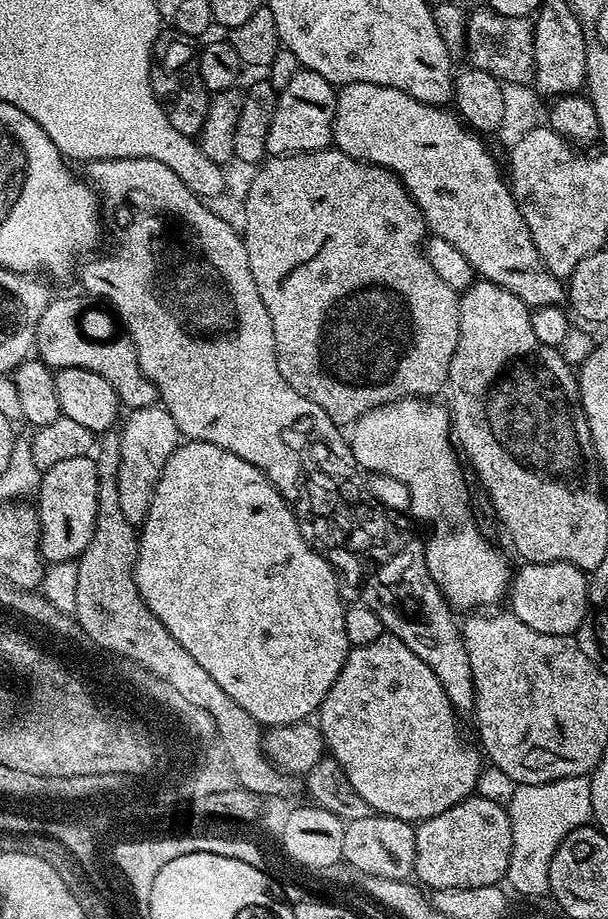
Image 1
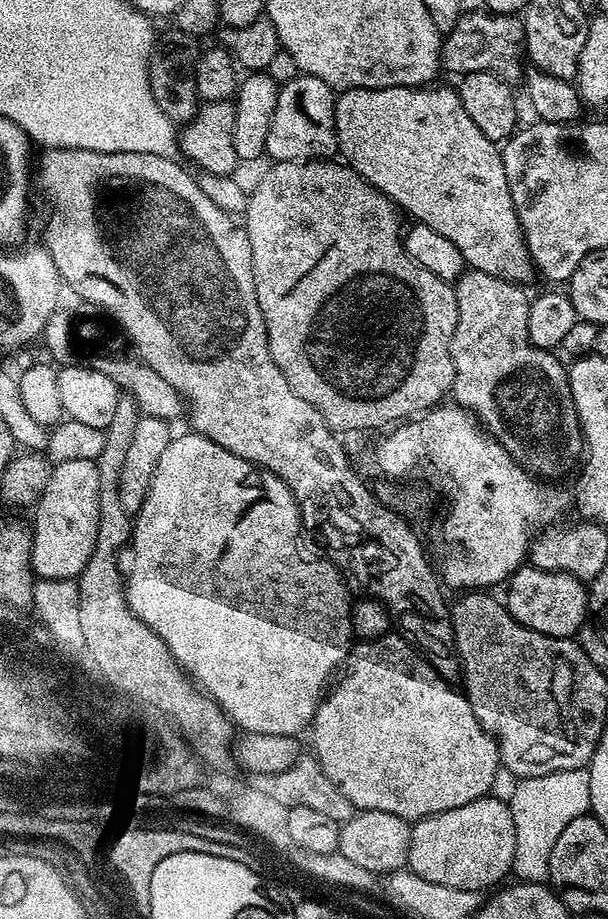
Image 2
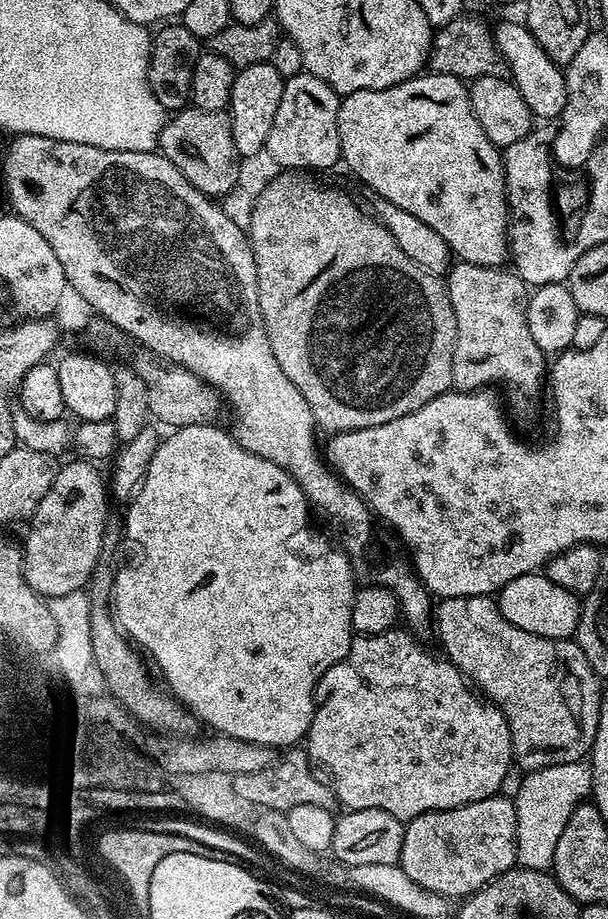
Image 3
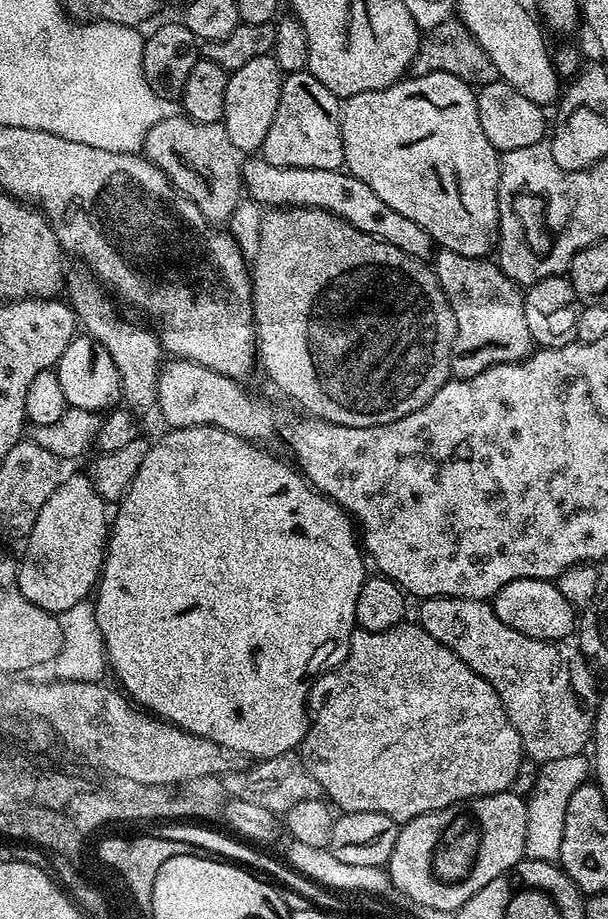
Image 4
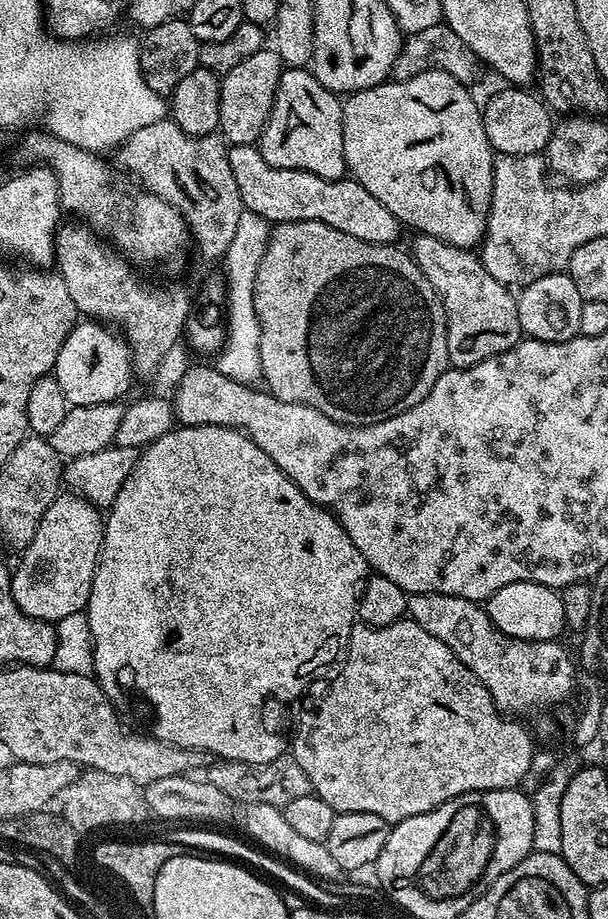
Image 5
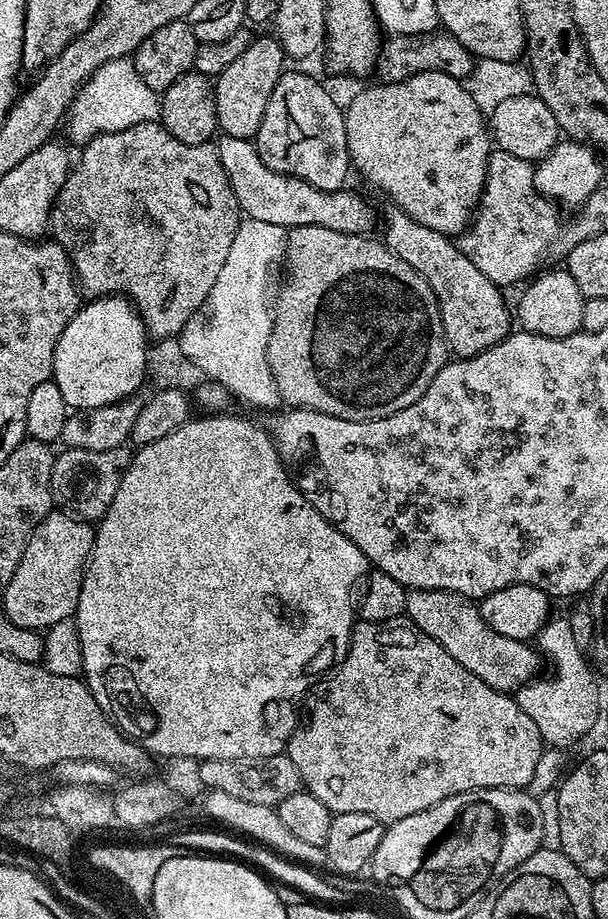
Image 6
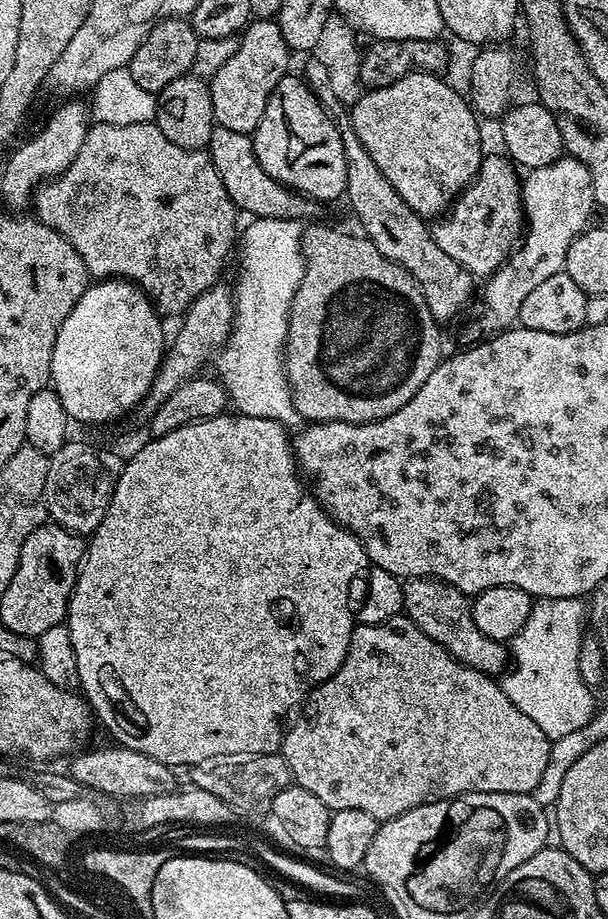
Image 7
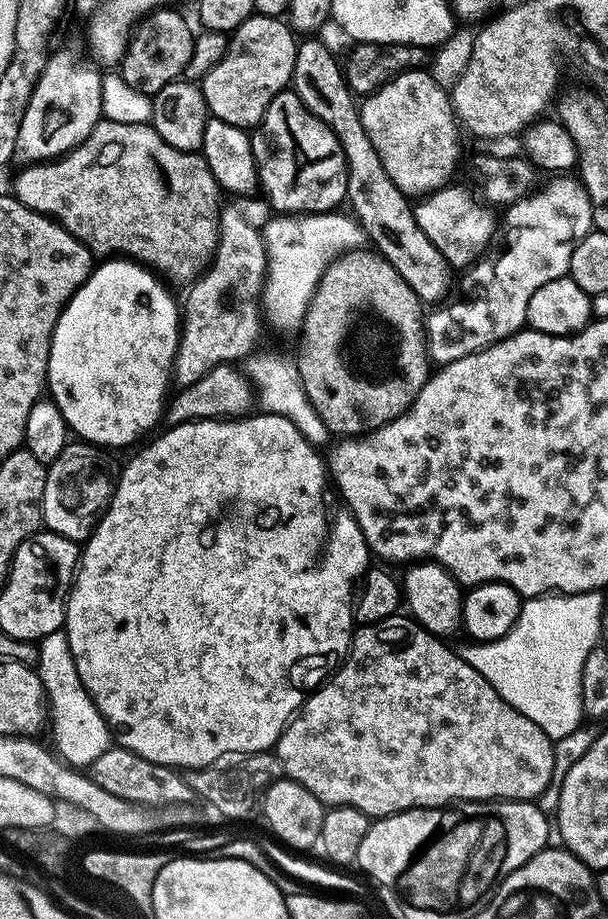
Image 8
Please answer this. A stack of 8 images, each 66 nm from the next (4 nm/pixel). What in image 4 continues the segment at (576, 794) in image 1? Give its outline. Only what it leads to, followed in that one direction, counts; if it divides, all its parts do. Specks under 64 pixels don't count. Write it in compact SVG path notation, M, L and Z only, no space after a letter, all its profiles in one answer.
M570 754L570 758L554 758L535 770L536 781L532 793L527 793L526 803L526 846L524 855L530 860L559 861L562 850L562 834L566 827L566 802L570 802L578 786L589 783L590 760L584 754Z

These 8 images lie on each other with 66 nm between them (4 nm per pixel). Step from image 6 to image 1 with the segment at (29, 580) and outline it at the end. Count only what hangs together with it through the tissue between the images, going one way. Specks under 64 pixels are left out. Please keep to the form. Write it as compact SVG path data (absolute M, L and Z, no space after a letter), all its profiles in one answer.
M91 455L70 458L43 469L38 491L40 513L40 555L48 564L61 564L63 560L77 561L94 538L94 518L98 514L98 470Z

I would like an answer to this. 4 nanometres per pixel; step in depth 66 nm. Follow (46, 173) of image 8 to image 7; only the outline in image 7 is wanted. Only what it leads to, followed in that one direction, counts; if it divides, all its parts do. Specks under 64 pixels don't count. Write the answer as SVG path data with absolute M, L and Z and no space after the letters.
M107 122L93 123L82 142L82 150L78 150L78 158L74 158L74 162L70 162L70 166L61 176L41 183L34 193L35 204L35 219L40 220L46 226L50 226L50 230L62 234L62 238L66 238L66 242L70 242L70 246L74 246L74 250L78 250L78 258L82 258L89 277L131 280L133 284L137 284L147 294L148 299L156 305L165 317L176 315L176 317L179 317L187 312L188 307L201 294L218 283L221 279L220 271L224 268L224 259L227 258L232 243L234 243L234 248L238 240L238 228L236 232L238 209L236 203L232 201L230 194L226 194L226 186L222 186L222 178L218 178L218 170L207 151L182 150L182 146L174 146L174 142L170 142L170 138L166 138L166 134L162 134L162 130L158 130L158 126L154 122L127 124L126 126Z

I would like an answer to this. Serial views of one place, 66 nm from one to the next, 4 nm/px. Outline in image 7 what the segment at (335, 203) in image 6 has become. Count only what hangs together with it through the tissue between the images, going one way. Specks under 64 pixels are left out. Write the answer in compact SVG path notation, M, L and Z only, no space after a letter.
M217 126L206 151L218 170L218 178L222 178L222 186L226 186L226 194L230 194L237 209L244 211L245 208L249 217L303 221L304 216L315 214L317 201L279 184L277 180L270 178L270 174L266 174L266 170L262 170L255 152L252 151L252 136L249 133Z

